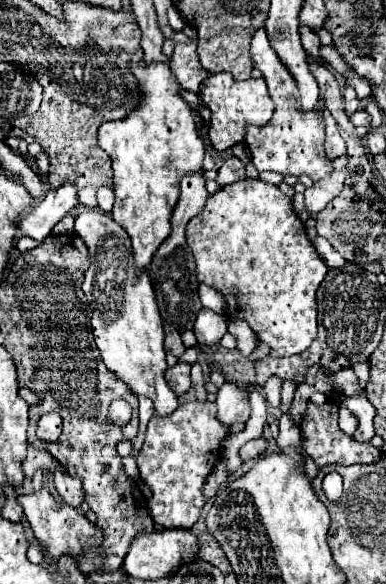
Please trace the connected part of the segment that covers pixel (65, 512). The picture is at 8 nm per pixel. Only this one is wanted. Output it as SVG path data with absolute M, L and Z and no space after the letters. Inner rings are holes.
M41 486L39 490L27 494L19 494L17 502L23 506L23 512L35 532L35 538L43 544L43 550L49 558L59 558L61 554L71 554L73 558L77 558L79 550L83 550L83 544L99 542L99 530L77 508L69 506L61 498L55 498L51 488L47 486Z

